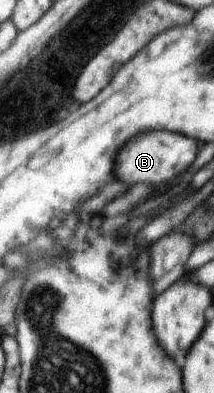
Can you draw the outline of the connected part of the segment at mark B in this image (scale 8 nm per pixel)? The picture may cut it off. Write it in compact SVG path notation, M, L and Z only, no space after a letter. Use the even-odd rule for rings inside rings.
M152 131L152 135L140 135L120 151L120 163L116 163L116 177L126 185L136 183L162 183L174 175L190 169L198 157L198 141L172 131Z

